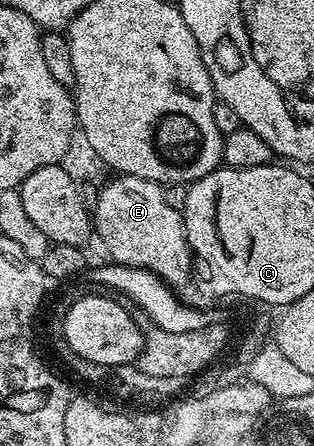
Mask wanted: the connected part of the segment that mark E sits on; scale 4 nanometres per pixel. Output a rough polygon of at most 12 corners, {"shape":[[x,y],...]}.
{"shape":[[118,175],[94,227],[118,265],[179,290],[193,272],[164,187]]}

